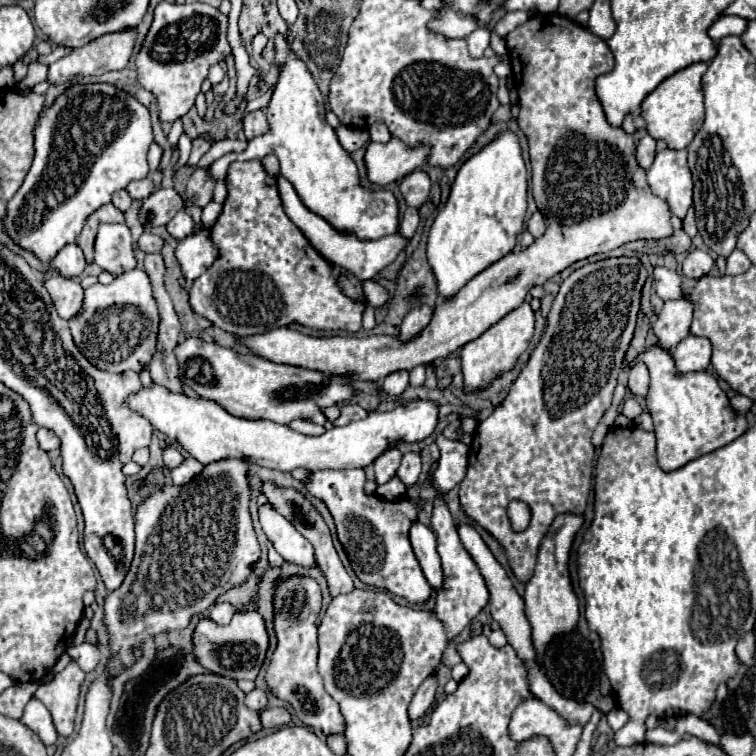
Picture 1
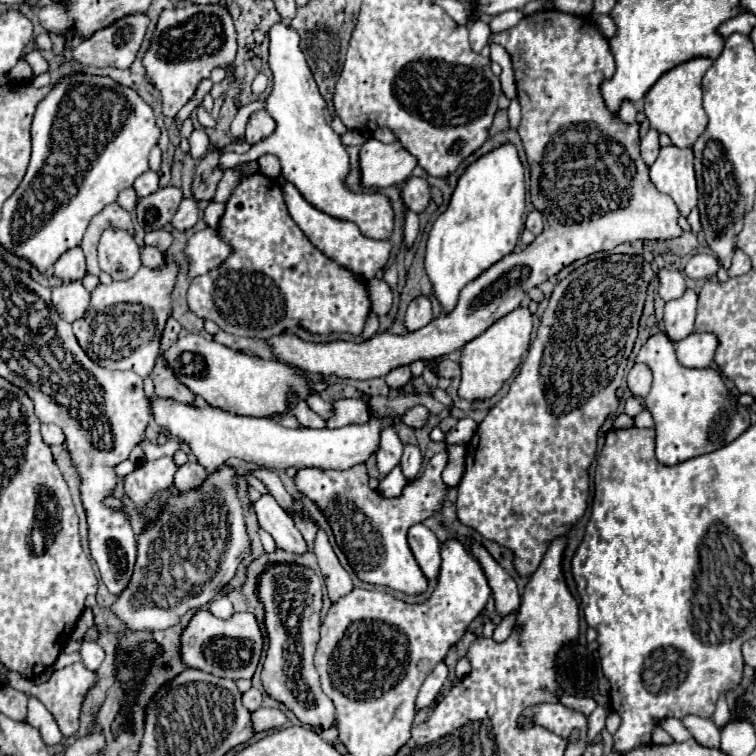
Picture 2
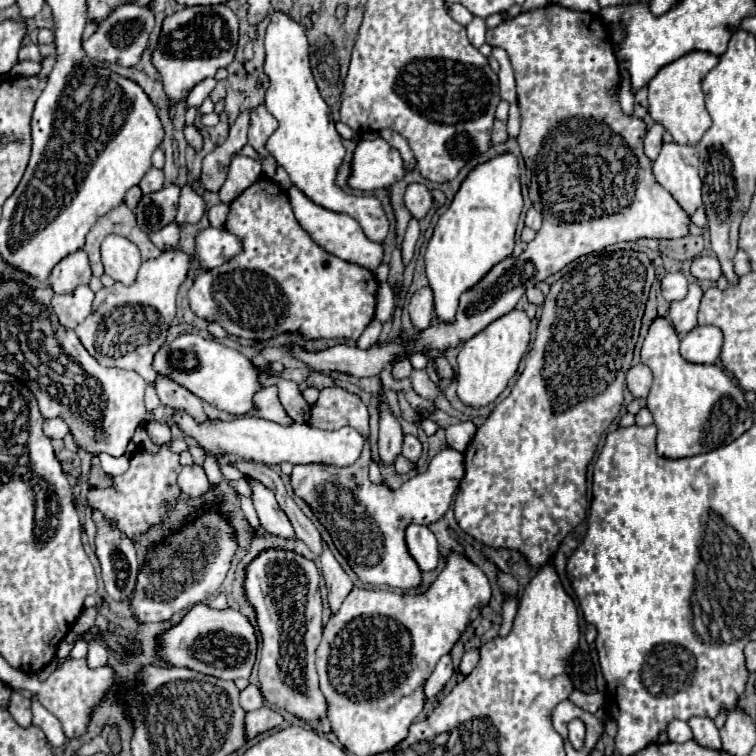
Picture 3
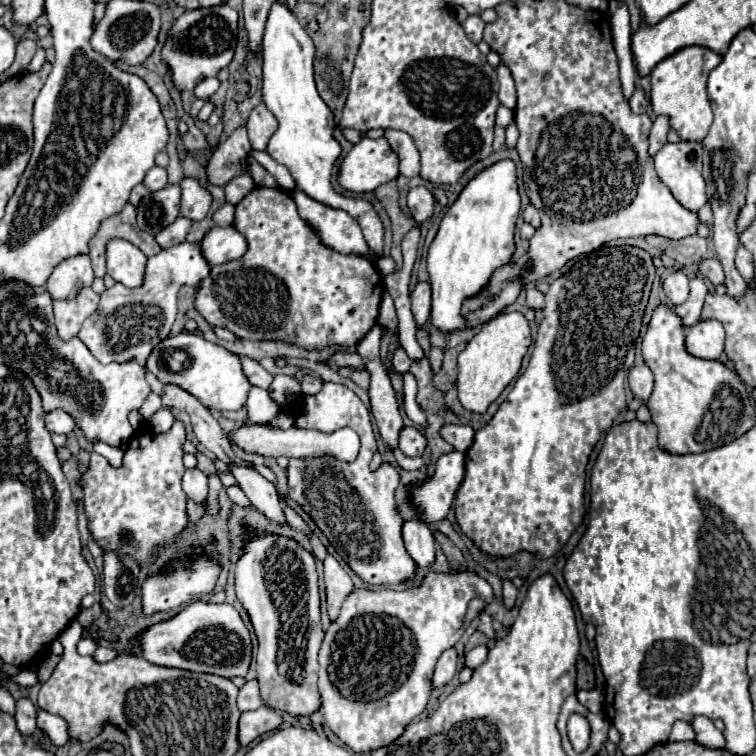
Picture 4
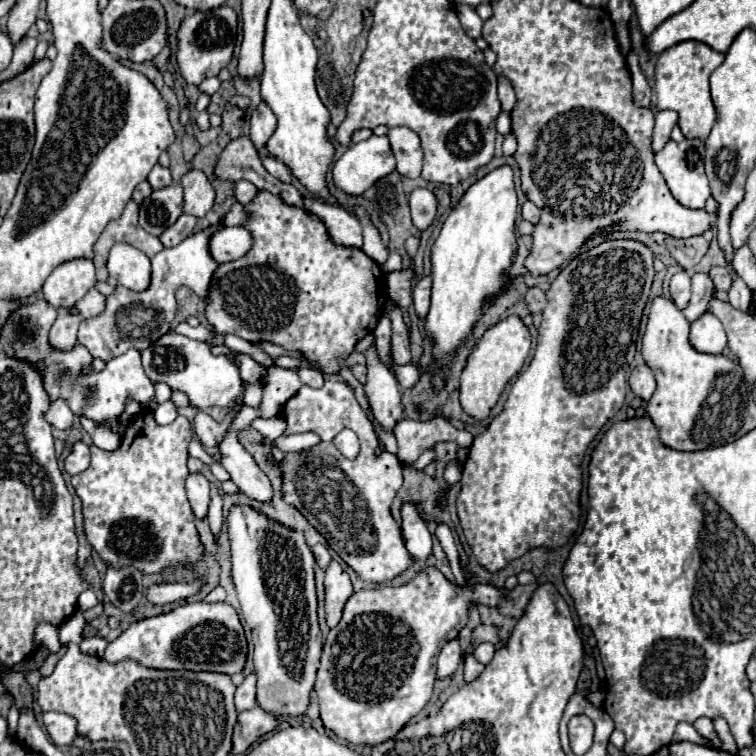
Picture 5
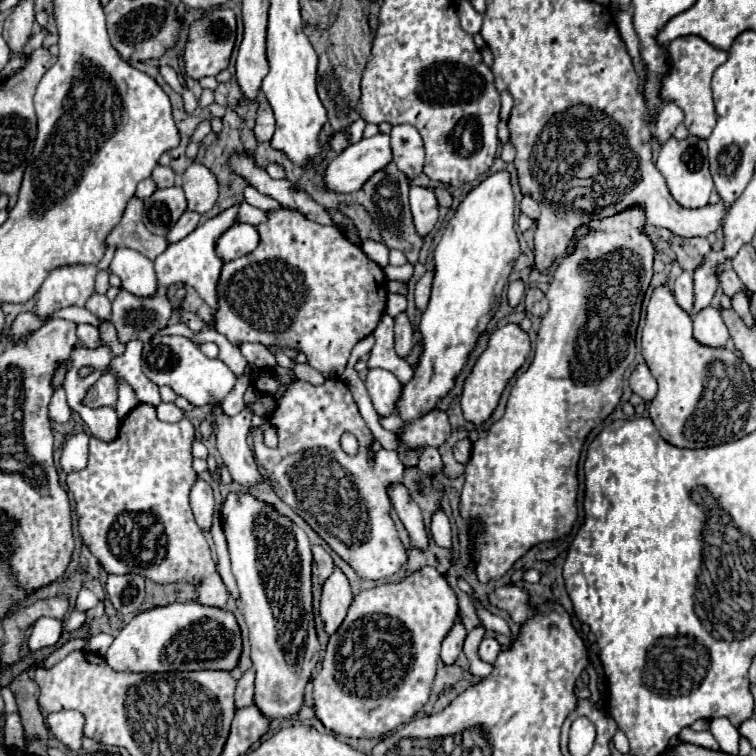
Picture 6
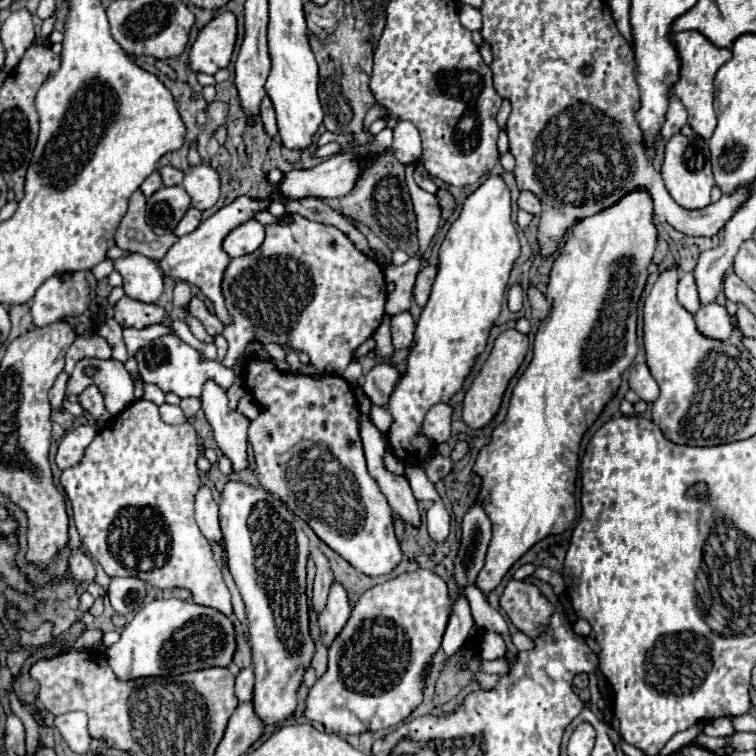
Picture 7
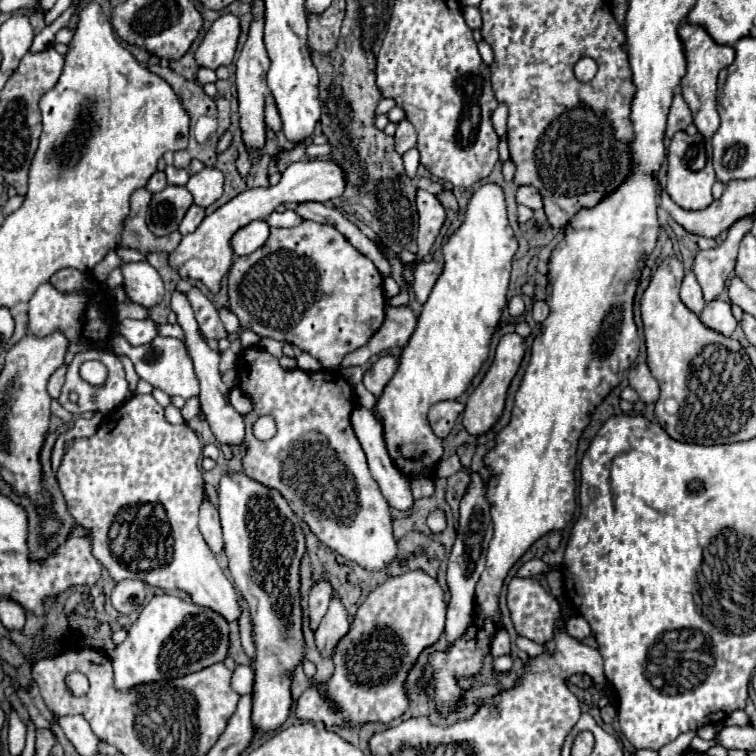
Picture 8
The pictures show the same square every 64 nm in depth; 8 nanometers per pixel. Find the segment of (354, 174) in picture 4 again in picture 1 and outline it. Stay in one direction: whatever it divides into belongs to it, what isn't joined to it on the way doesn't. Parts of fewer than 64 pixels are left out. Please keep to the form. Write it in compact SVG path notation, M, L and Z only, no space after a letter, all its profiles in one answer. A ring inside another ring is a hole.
M392 138L386 144L370 142L364 154L368 180L380 186L402 180L404 176L414 172L414 168L424 164L426 154L428 154L426 146L412 148L396 138Z

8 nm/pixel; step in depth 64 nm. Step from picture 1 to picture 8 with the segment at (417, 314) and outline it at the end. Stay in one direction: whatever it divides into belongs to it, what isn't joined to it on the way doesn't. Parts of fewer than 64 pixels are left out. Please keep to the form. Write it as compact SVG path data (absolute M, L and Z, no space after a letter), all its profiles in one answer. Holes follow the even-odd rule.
M416 262L416 264L410 264L412 266L412 274L414 274L414 282L412 282L412 288L414 288L414 294L416 294L416 300L418 302L426 302L438 276L442 274L442 268L444 264L442 262Z

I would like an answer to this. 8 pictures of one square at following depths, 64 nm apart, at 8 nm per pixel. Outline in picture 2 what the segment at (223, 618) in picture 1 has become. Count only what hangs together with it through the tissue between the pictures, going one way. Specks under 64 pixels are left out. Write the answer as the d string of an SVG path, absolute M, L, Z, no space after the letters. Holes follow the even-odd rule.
M216 598L216 600L212 600L210 602L210 606L208 606L216 616L228 616L228 614L232 614L234 610L232 610L232 604L230 604L230 600L228 598Z

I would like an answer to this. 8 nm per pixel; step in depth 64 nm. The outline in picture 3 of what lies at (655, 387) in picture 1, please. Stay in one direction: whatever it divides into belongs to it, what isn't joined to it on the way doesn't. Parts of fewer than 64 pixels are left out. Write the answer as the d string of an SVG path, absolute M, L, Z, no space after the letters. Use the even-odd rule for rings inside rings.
M656 316L642 344L642 362L652 370L654 384L646 406L658 428L658 452L664 458L686 458L716 450L742 436L752 424L744 390L716 364L692 364L680 354L680 334L668 316Z

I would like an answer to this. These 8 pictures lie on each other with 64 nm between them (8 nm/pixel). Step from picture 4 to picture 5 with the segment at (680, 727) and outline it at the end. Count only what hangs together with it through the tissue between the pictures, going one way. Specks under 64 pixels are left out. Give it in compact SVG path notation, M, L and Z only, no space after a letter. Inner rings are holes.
M686 722L678 724L678 728L676 728L676 732L674 732L674 740L676 740L676 742L688 740L688 742L696 742L696 744L702 744L702 746L712 746L712 742L710 742L708 738L700 736L700 734L694 730L694 726L692 726L692 724L686 724Z

